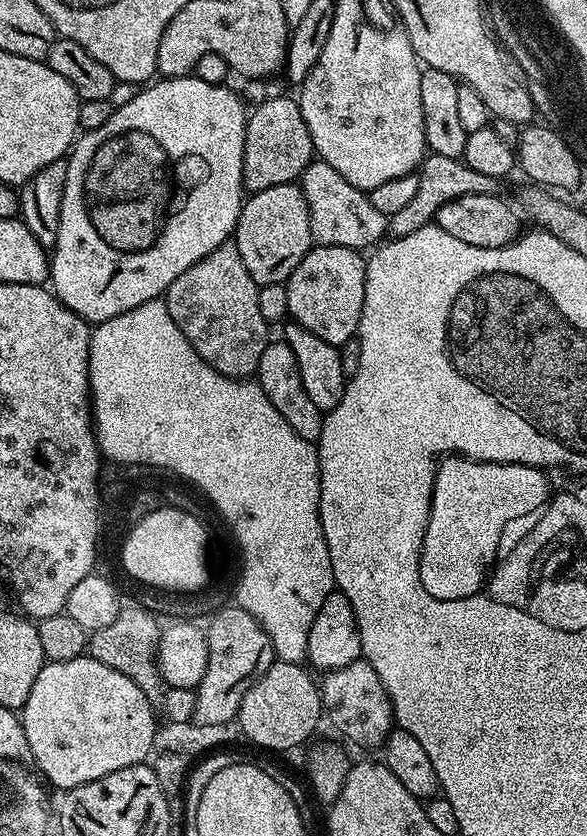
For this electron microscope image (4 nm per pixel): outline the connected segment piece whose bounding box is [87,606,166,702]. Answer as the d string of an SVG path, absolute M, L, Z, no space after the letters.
M139 606L125 607L110 622L110 626L102 626L102 630L91 633L88 637L87 655L102 662L102 666L110 666L110 670L118 670L118 674L126 674L153 702L159 701L166 692L166 685L160 676L160 667L156 665L156 647L160 645L162 624L148 609Z

